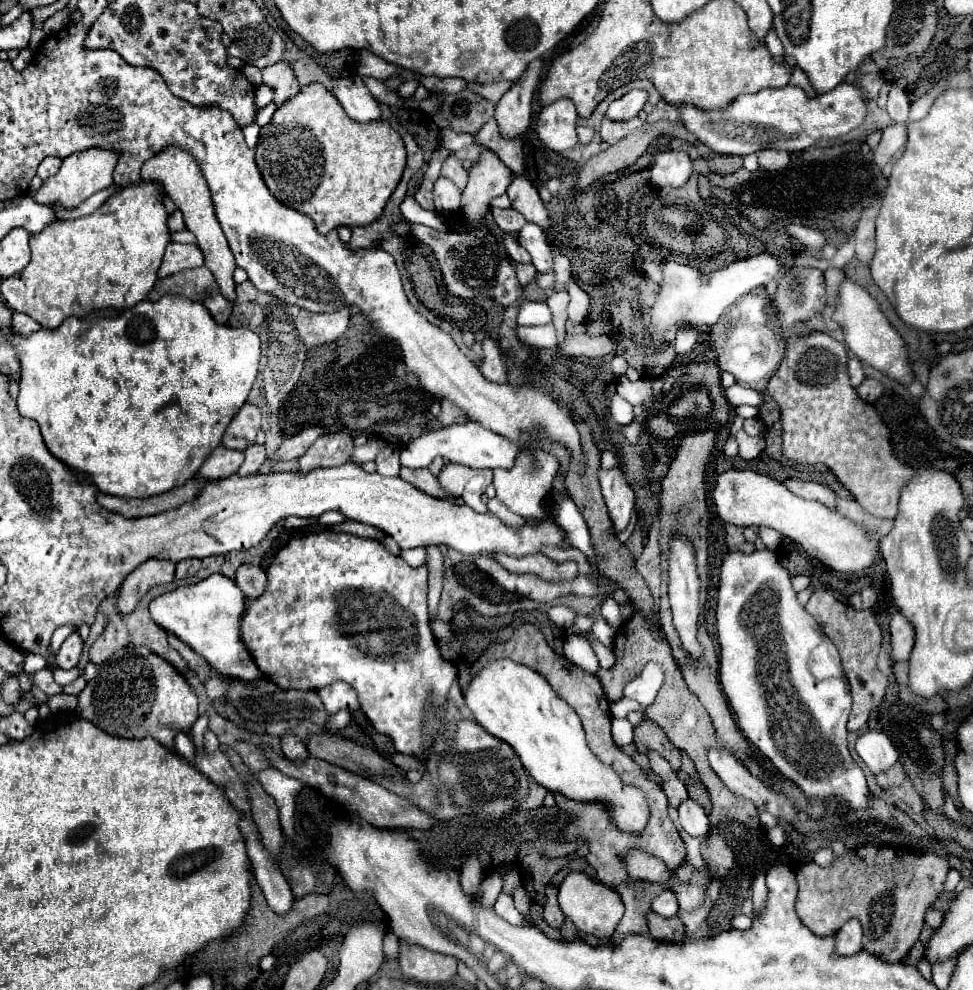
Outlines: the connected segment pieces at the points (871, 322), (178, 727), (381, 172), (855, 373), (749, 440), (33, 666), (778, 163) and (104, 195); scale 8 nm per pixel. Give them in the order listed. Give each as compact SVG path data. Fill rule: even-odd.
M846 279L840 287L840 303L836 305L834 315L836 315L836 321L840 323L840 327L844 331L846 345L856 353L856 357L860 361L872 365L874 369L882 371L886 377L898 381L900 385L904 385L912 379L912 371L908 365L910 361L908 361L908 353L906 353L902 337L888 323L888 319L880 313L876 301L868 295L868 291L864 287Z
M128 647L98 667L98 675L78 695L76 713L108 735L122 739L154 737L176 753L176 733L186 733L198 719L198 699L188 681L162 657L144 647Z
M312 83L302 87L294 99L280 105L272 121L260 129L256 165L270 193L280 203L308 215L316 229L326 235L334 227L364 227L380 217L386 201L402 177L406 149L402 137L386 121L372 121L364 125L352 121L322 83Z
M850 359L850 361L848 361L848 371L850 371L852 387L858 389L858 385L864 381L864 369L862 369L862 363L860 363L858 359Z
M740 429L736 437L738 437L738 449L742 459L754 459L764 451L764 437L752 437L744 429Z
M20 651L22 655L24 655L24 659L26 659L26 663L24 663L24 671L26 673L36 673L36 671L40 671L40 669L44 669L48 663L46 663L46 657L40 657L40 655L32 655L32 653L24 653L24 651Z
M764 149L764 151L758 153L758 163L766 171L778 171L778 169L784 169L790 163L790 155L786 151Z
M110 185L106 191L102 191L102 193L94 193L90 199L86 199L78 209L74 209L74 211L68 211L68 209L60 209L60 207L52 207L54 211L56 211L56 215L58 217L64 217L64 219L80 219L80 217L84 217L84 215L88 215L88 213L94 213L102 203L106 203L106 199L110 199L112 195L116 195L116 191L118 191L120 187L118 185Z

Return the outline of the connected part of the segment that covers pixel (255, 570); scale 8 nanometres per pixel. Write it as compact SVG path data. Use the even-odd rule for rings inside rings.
M242 565L238 571L236 571L236 585L244 591L244 595L248 599L256 599L264 593L266 585L268 585L268 579L266 579L266 573L262 567L256 567L256 565Z

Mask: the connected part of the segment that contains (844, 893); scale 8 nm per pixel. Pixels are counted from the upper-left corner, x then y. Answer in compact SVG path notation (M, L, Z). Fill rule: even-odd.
M868 843L848 851L842 857L834 857L830 867L820 867L814 861L808 861L798 871L800 893L796 899L796 915L800 921L816 935L826 937L836 933L848 919L858 919L864 929L862 949L866 953L874 953L888 963L902 961L912 945L920 937L920 929L924 925L924 913L934 901L942 895L944 879L950 871L948 859L932 853L914 853L908 849L896 849L886 843Z

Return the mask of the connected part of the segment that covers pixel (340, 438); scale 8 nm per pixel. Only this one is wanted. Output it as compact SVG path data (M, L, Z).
M326 433L300 457L300 471L308 473L316 467L336 467L350 459L354 439L348 433Z

